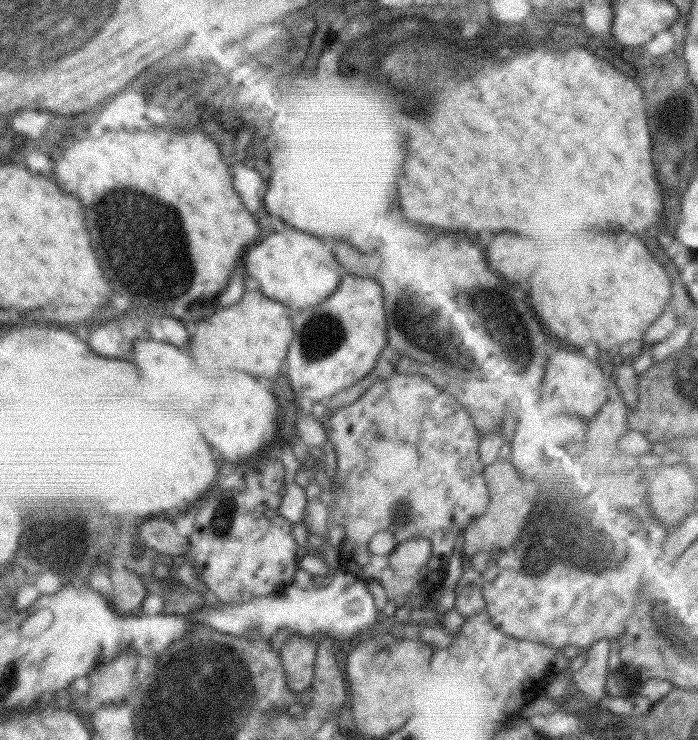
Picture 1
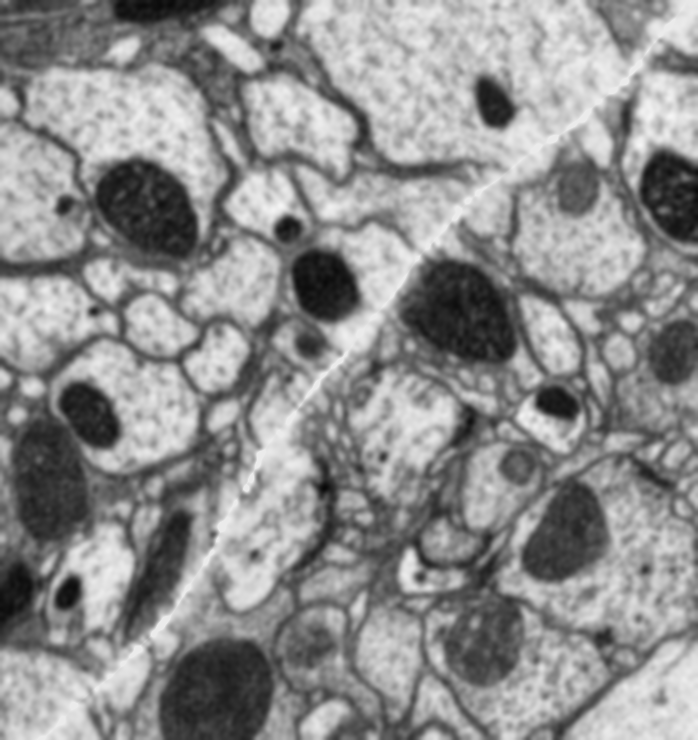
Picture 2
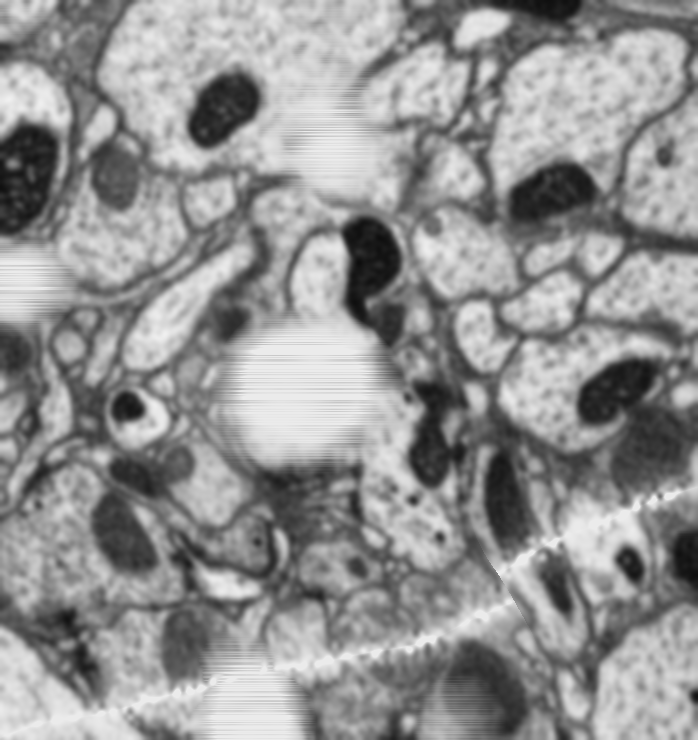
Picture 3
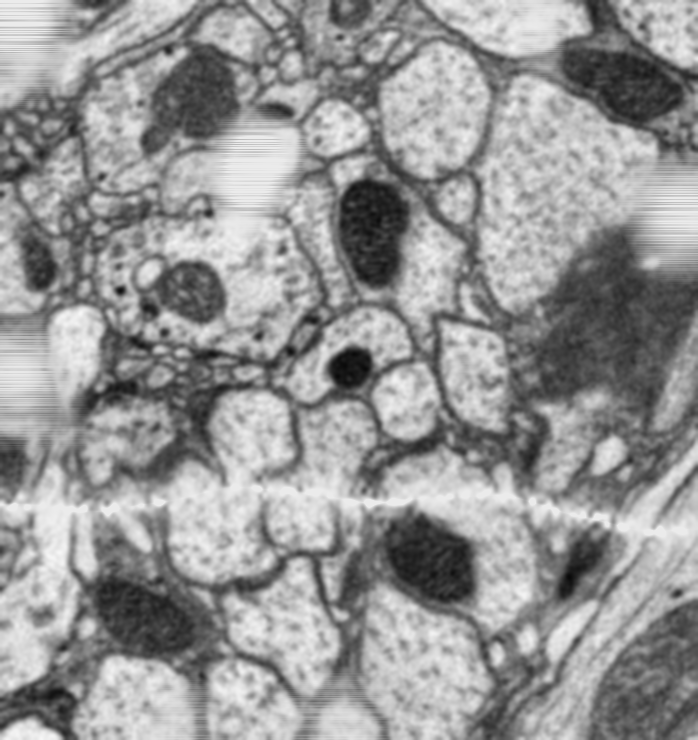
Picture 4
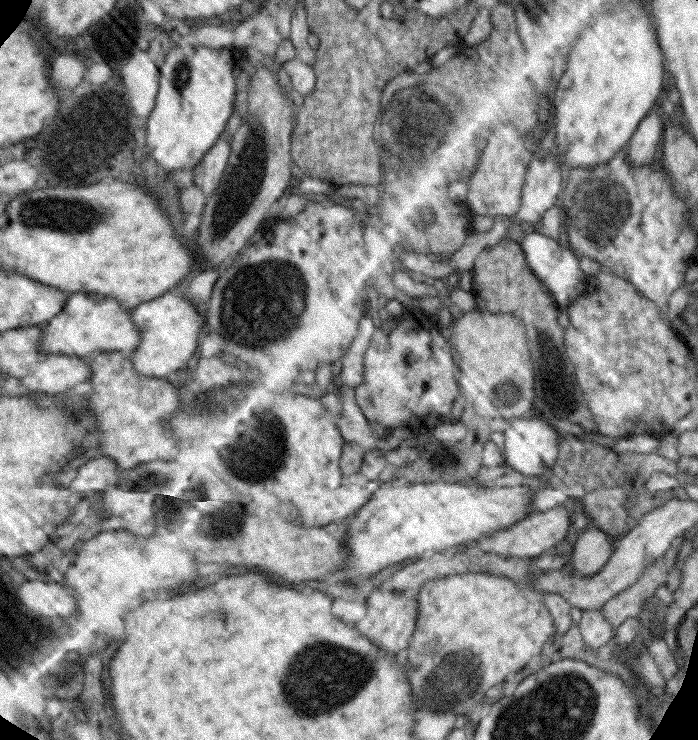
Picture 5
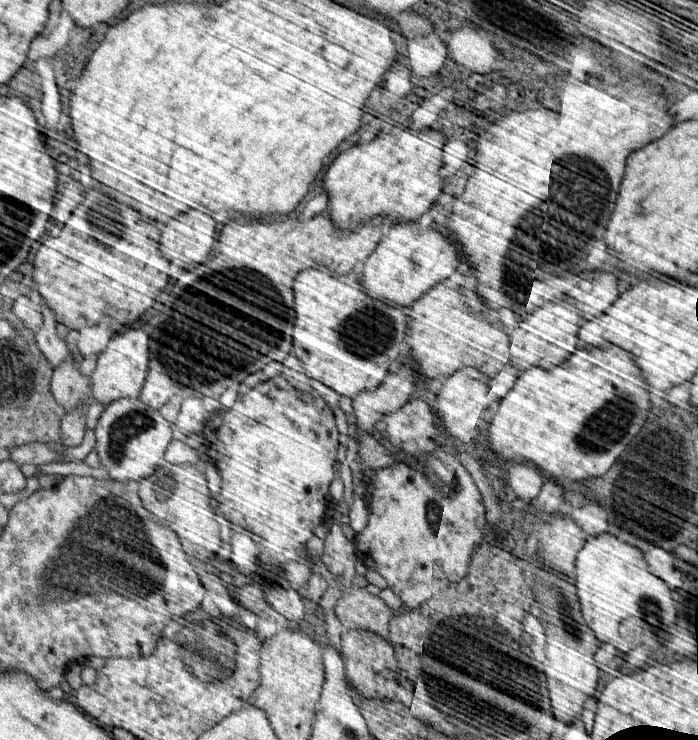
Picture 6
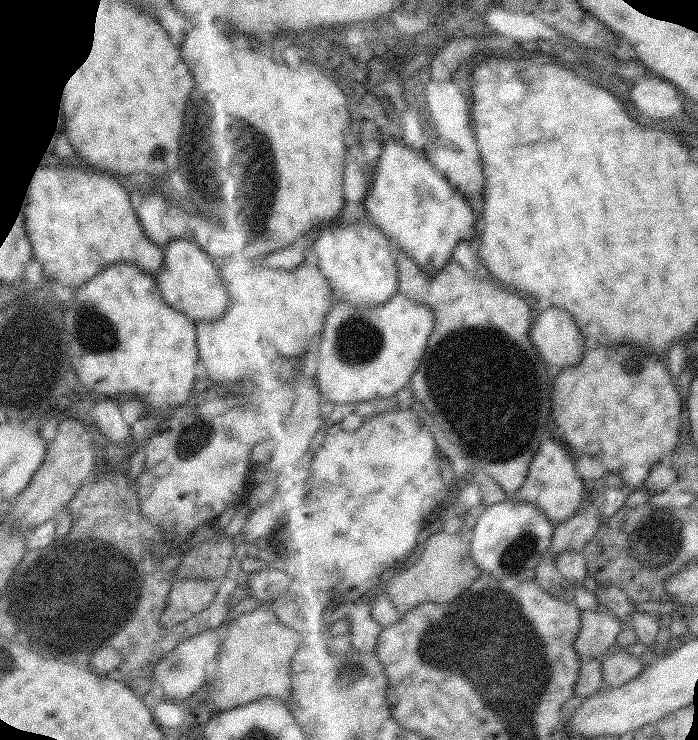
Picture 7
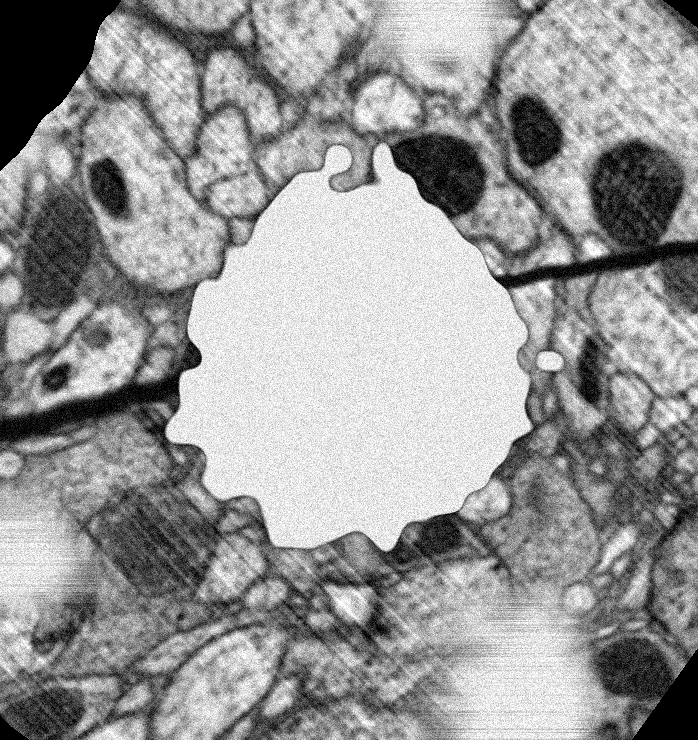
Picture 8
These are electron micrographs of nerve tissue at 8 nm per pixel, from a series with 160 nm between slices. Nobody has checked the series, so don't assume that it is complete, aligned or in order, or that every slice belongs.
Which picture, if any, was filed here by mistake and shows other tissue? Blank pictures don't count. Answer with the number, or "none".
none

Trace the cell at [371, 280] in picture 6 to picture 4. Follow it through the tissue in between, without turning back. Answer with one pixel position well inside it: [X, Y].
[405, 398]

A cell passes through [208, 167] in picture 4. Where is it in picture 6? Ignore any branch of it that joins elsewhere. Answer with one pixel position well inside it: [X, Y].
[177, 495]

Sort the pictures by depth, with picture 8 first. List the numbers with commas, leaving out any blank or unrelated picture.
8, 5, 3, 2, 6, 7, 1, 4

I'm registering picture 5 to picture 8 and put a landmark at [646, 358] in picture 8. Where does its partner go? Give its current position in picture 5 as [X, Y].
[492, 621]

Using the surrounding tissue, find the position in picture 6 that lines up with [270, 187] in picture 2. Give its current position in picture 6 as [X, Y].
[430, 216]

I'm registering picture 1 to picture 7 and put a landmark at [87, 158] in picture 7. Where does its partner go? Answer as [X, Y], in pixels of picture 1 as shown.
[8, 300]

